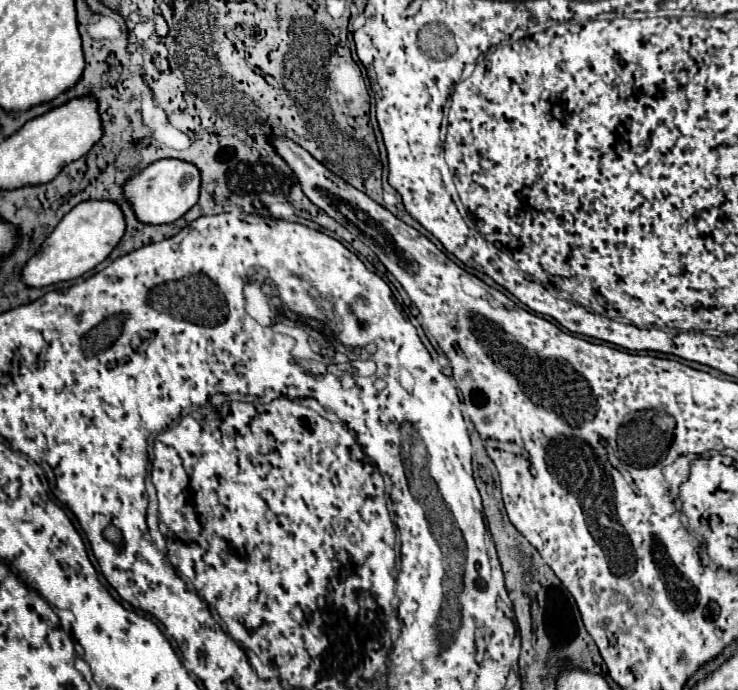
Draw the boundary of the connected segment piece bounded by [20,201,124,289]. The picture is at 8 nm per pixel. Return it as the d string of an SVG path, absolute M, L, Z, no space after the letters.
M84 201L76 205L64 219L56 225L52 235L42 243L38 255L28 259L24 271L20 273L20 281L26 287L48 287L60 281L72 281L88 271L92 271L98 263L102 263L110 251L118 245L124 235L124 215L122 211L108 201Z

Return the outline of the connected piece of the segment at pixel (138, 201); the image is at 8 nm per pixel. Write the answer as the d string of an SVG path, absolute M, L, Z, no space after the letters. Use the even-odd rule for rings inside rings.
M160 159L134 177L126 179L122 187L122 199L134 211L136 219L144 225L166 225L180 219L196 201L200 191L200 171L180 159Z

